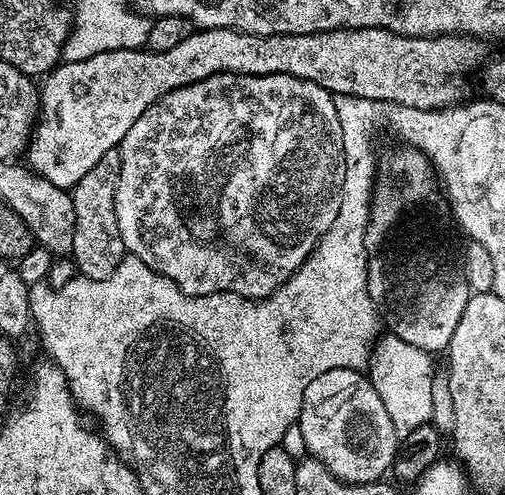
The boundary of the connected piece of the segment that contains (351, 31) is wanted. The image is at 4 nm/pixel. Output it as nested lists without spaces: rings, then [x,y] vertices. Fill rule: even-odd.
[[[205,27],[193,30],[192,34],[186,37],[186,41],[182,41],[179,45],[174,45],[174,49],[166,49],[166,53],[158,53],[157,51],[147,49],[114,51],[98,53],[98,57],[86,57],[86,61],[61,62],[43,80],[43,83],[45,82],[44,87],[42,83],[42,86],[39,88],[40,114],[37,118],[32,138],[26,148],[26,163],[41,179],[50,181],[50,185],[58,185],[65,189],[71,189],[76,186],[78,181],[82,181],[82,177],[86,177],[86,173],[90,173],[90,169],[94,169],[94,165],[98,165],[98,161],[102,161],[102,157],[106,157],[106,153],[119,148],[122,137],[126,137],[126,133],[130,133],[130,125],[134,125],[134,121],[138,121],[138,117],[142,117],[142,113],[146,113],[146,109],[150,109],[150,105],[154,105],[154,101],[158,101],[162,96],[174,89],[182,89],[186,85],[194,85],[194,81],[202,81],[206,77],[214,77],[218,73],[289,75],[290,77],[298,77],[306,81],[314,81],[314,85],[322,85],[322,89],[331,91],[333,96],[353,95],[354,97],[366,97],[377,103],[397,103],[403,107],[413,107],[419,111],[435,111],[442,107],[451,107],[457,102],[456,94],[464,87],[463,75],[467,71],[474,70],[475,67],[480,69],[485,66],[484,47],[485,44],[481,40],[470,35],[432,35],[427,39],[426,37],[399,35],[381,27],[345,27],[339,31],[323,31],[322,33],[314,33],[313,35],[251,35],[250,33],[242,33],[234,29],[226,29],[225,27]]]

